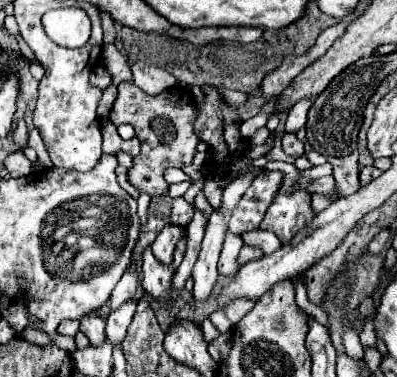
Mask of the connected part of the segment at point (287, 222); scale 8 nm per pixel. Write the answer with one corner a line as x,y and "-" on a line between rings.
304,190
298,192
278,192
270,208
266,210
266,216
262,224
256,230
270,230
274,232
282,244
288,244
296,232
304,228
306,222
314,218
314,212
310,208
310,194

